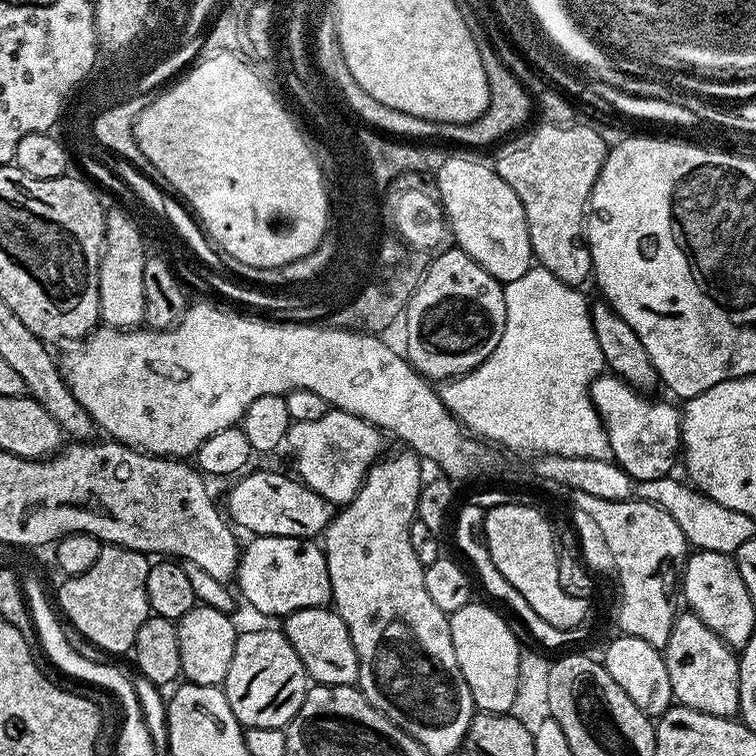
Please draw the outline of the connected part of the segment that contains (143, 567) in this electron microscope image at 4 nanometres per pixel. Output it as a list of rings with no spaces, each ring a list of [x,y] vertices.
[[[119,546],[101,547],[98,562],[77,576],[67,577],[60,588],[58,608],[67,623],[77,628],[92,644],[104,652],[133,651],[138,630],[150,615],[146,578],[150,560],[145,553]]]

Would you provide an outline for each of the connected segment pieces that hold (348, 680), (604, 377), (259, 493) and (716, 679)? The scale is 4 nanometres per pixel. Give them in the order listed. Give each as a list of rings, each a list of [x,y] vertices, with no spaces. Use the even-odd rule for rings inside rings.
[[[331,607],[307,608],[283,617],[282,631],[294,646],[294,654],[302,658],[302,666],[316,684],[350,684],[355,685],[360,679],[358,654],[346,630],[346,622]]]
[[[602,374],[591,386],[592,405],[598,410],[600,421],[610,442],[611,459],[619,464],[633,481],[660,480],[669,475],[678,464],[682,452],[680,443],[681,409],[664,400],[651,400],[651,395],[637,392],[625,380],[611,374]]]
[[[251,472],[241,475],[228,492],[226,512],[237,529],[245,528],[252,536],[316,538],[332,521],[333,505],[326,498],[314,494],[314,490],[300,479],[283,476],[280,472]]]
[[[691,612],[679,613],[671,628],[667,645],[662,649],[670,676],[673,699],[681,706],[715,717],[735,717],[740,710],[740,665],[737,655],[701,619]]]

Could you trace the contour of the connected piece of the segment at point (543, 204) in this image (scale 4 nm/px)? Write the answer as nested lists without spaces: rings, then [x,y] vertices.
[[[538,124],[525,140],[512,145],[501,143],[494,167],[510,190],[518,194],[518,202],[522,202],[535,263],[571,288],[580,288],[592,276],[592,259],[586,243],[588,199],[608,156],[609,145],[604,144],[599,130],[588,124]]]

